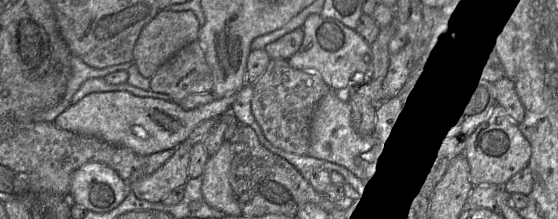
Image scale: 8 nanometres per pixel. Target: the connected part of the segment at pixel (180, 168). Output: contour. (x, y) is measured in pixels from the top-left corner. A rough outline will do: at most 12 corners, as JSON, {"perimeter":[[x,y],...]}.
{"perimeter":[[185,140],[155,172],[133,181],[138,199],[160,202],[189,179]]}

